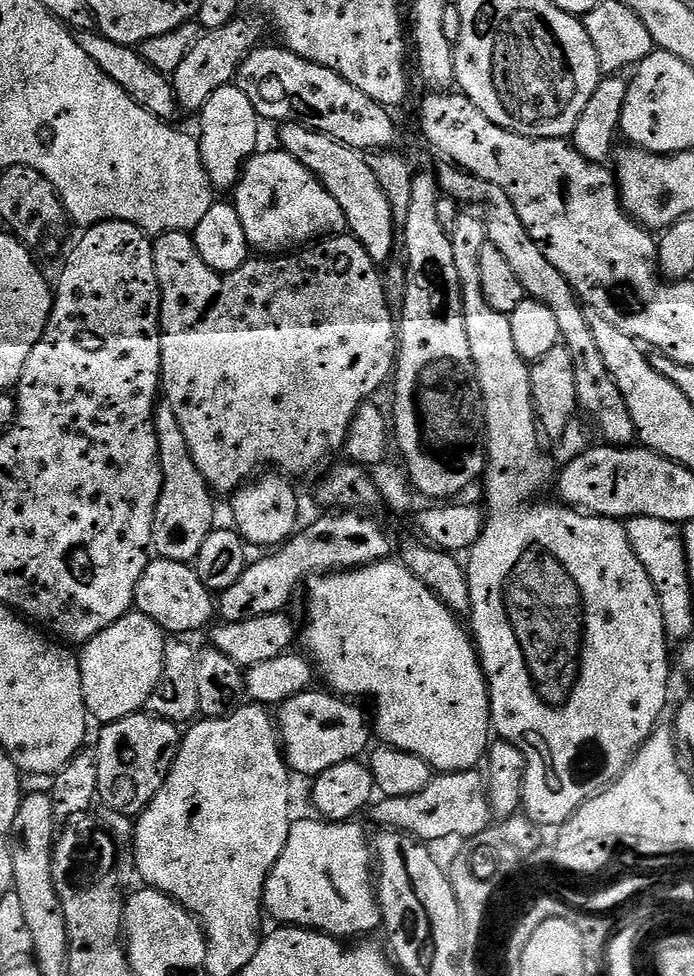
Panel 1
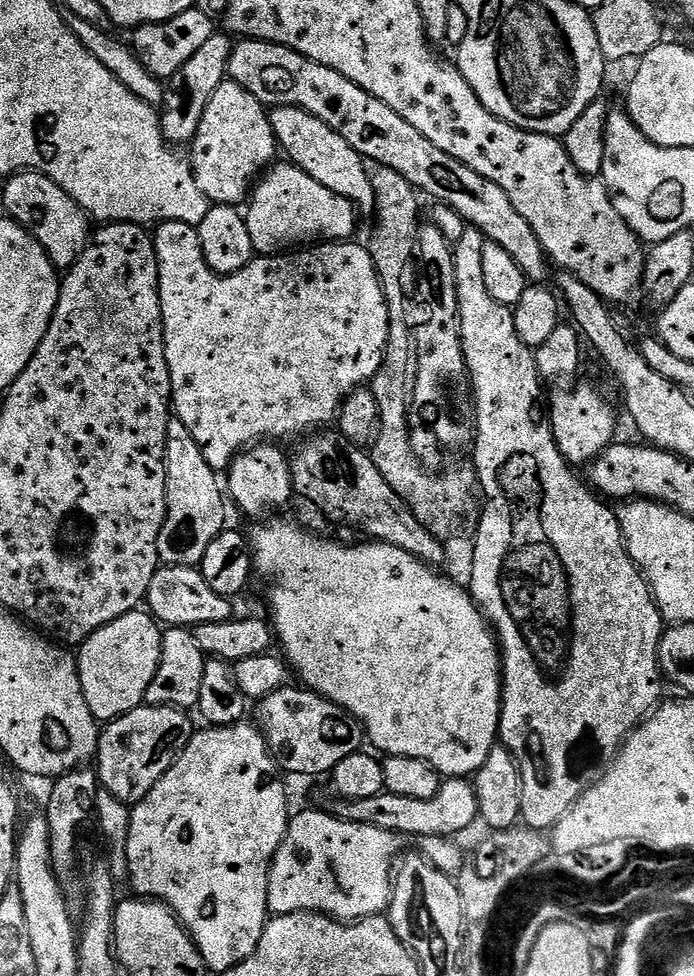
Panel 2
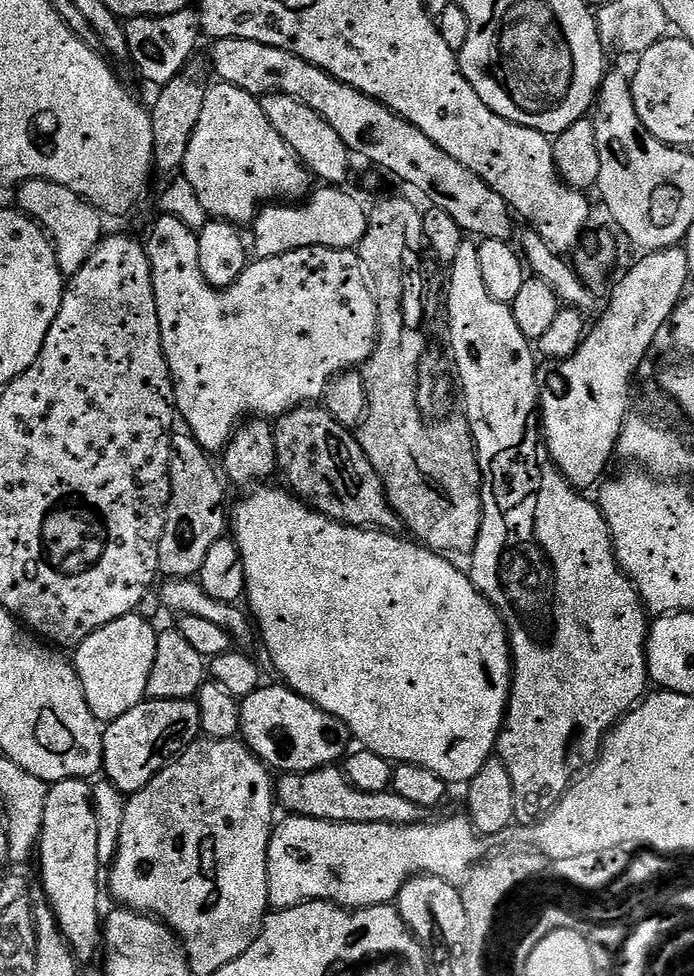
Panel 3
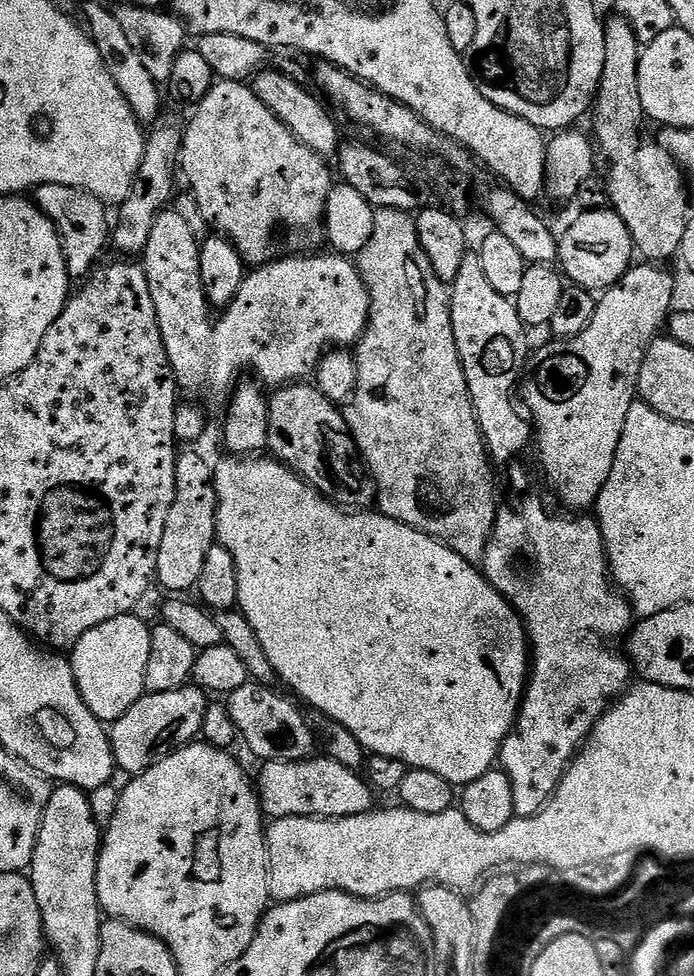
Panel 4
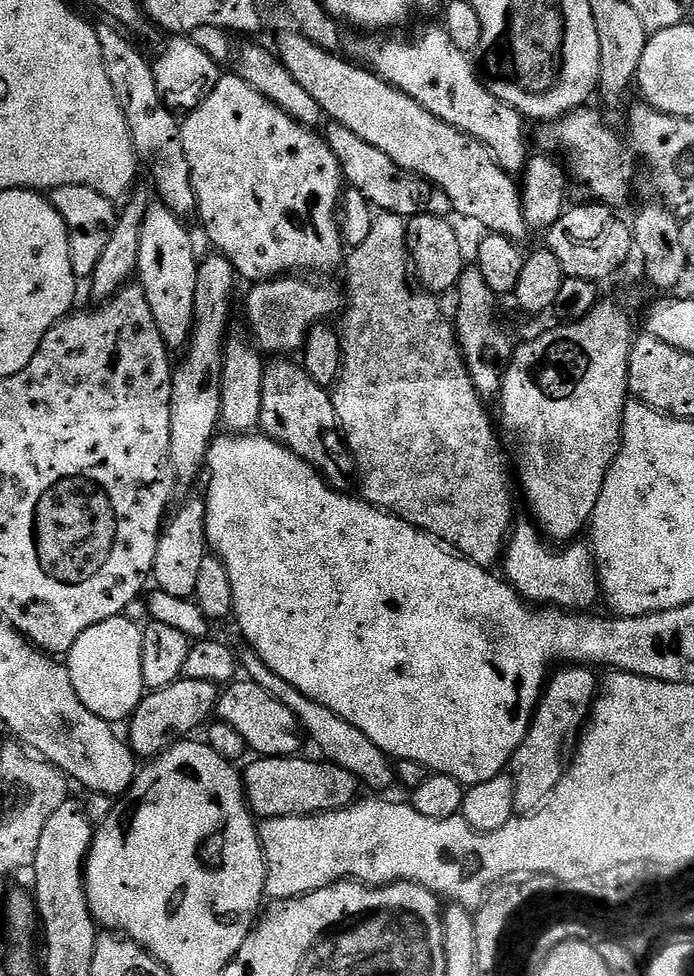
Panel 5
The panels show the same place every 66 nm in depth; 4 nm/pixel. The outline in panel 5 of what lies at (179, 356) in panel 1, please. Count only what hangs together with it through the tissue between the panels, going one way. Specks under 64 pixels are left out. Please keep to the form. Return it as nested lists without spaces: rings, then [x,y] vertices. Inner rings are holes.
[[[159,202],[149,207],[142,226],[142,242],[138,246],[138,283],[144,292],[146,302],[150,302],[150,310],[154,314],[154,322],[158,322],[158,330],[169,349],[183,349],[192,339],[192,324],[196,321],[194,312],[194,294],[196,293],[196,270],[198,255],[192,249],[192,236],[183,228],[181,217],[176,216]],[[277,278],[265,280],[253,287],[256,289],[248,296],[248,324],[252,327],[253,334],[256,335],[255,343],[265,353],[299,353],[303,349],[308,333],[317,324],[327,321],[329,319],[327,316],[336,307],[338,307],[337,309],[341,307],[341,297],[339,300],[332,292],[324,293],[318,285],[311,284],[308,280],[311,279]]]

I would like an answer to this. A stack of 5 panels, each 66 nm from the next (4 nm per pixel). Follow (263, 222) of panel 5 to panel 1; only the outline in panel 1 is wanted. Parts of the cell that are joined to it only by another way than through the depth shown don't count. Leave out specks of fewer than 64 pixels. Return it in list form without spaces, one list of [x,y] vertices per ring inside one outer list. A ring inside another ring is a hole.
[[[230,83],[210,94],[210,98],[198,113],[198,119],[200,119],[200,132],[198,131],[200,157],[213,189],[235,189],[236,182],[240,179],[240,171],[257,151],[256,143],[260,140],[262,117],[256,113],[244,91],[236,87],[235,83]]]

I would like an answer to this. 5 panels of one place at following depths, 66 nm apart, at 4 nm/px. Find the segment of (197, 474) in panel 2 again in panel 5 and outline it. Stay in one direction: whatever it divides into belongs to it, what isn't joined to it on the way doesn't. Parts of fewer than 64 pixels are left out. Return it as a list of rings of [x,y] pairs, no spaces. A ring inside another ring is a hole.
[[[203,499],[188,500],[180,509],[165,523],[158,542],[158,550],[154,558],[154,566],[152,567],[152,576],[154,577],[154,584],[157,589],[166,594],[172,594],[174,598],[182,598],[183,600],[190,600],[195,597],[196,587],[198,586],[198,574],[202,571],[202,562],[204,557],[209,555],[210,549],[208,546],[208,539],[206,538],[206,506]]]

